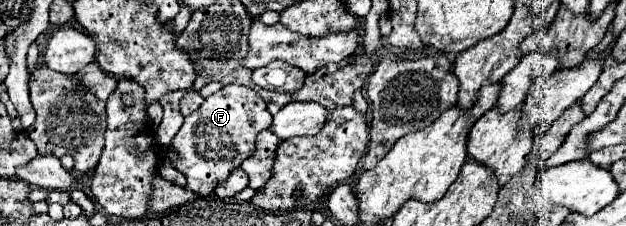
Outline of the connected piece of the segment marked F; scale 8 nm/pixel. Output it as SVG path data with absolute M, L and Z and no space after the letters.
M227 85L207 97L195 113L185 117L183 127L171 141L171 147L181 157L173 167L187 177L187 189L205 197L213 193L219 181L225 181L231 169L239 167L241 161L255 151L257 133L267 129L271 121L273 117L267 105L263 105L263 99L253 89L245 85Z

